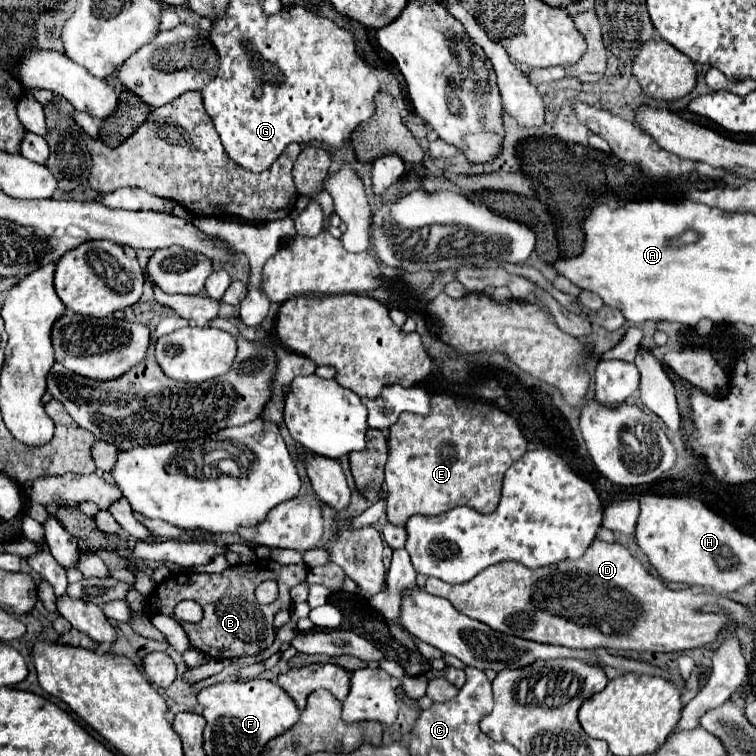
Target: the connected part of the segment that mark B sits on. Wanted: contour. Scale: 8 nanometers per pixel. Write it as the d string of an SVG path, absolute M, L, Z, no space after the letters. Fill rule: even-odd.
M273 559L253 561L247 565L235 565L227 567L219 575L205 575L205 573L181 573L171 575L165 581L161 581L155 591L147 599L147 609L153 615L167 615L175 619L187 633L189 643L203 651L207 657L213 659L239 659L239 657L255 657L269 649L269 645L275 641L275 629L273 629L273 617L281 609L281 605L275 601L271 605L261 605L255 601L255 587L265 581L273 579L279 583L279 591L291 591L291 587L303 583L307 577L307 567L303 563L297 565L279 565ZM183 599L197 601L205 615L199 623L185 623L179 621L173 613L175 605Z

